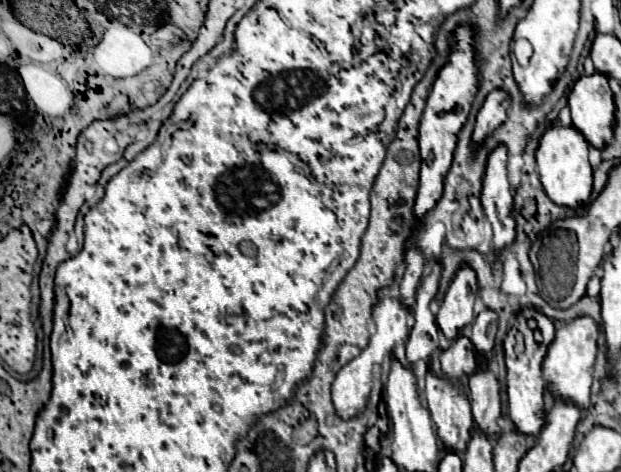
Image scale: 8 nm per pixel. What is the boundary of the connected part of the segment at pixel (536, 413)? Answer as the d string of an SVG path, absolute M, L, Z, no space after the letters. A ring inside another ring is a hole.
M523 308L517 318L515 324L511 326L511 330L505 336L503 342L503 350L505 350L505 364L507 364L507 394L509 394L509 414L511 420L515 424L515 428L523 434L539 434L541 426L543 426L543 416L545 416L545 400L543 400L543 390L545 390L545 380L543 380L543 372L541 372L541 364L543 358L547 354L547 346L553 342L555 338L555 324L551 318L547 318L541 310L537 308ZM527 318L535 318L537 320L537 330L529 330L525 320Z

